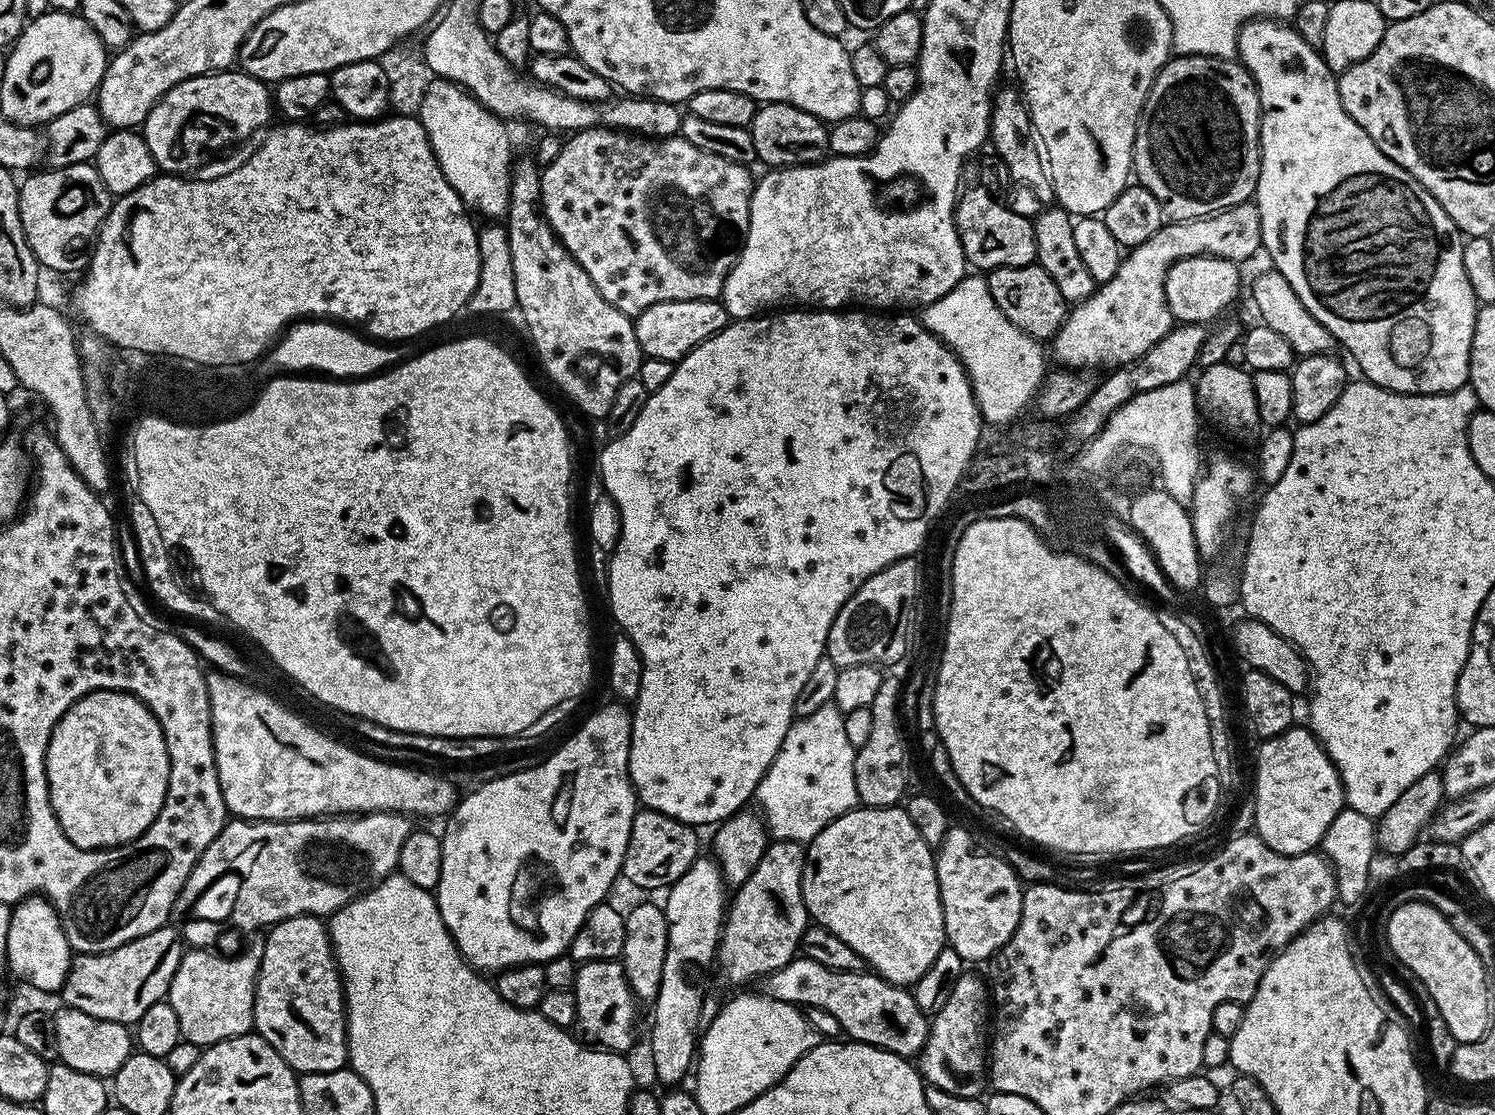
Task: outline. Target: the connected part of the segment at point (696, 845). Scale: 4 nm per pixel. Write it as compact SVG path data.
M641 807L630 826L630 842L624 855L623 879L628 879L636 888L667 889L701 855L700 840L696 837L697 829L681 820L670 818L653 808Z

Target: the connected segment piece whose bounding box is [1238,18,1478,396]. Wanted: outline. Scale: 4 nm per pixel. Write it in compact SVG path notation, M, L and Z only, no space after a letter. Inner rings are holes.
M1271 18L1249 20L1240 30L1238 60L1252 74L1256 88L1260 92L1260 177L1256 183L1254 203L1262 222L1263 251L1268 251L1272 259L1271 267L1290 282L1294 294L1330 330L1337 345L1345 348L1356 359L1361 368L1363 379L1379 388L1390 392L1406 392L1410 396L1433 396L1439 392L1452 392L1468 384L1468 367L1470 366L1470 342L1474 338L1474 322L1478 301L1474 290L1470 290L1470 278L1466 278L1466 266L1462 266L1462 250L1465 237L1455 222L1442 210L1442 206L1422 187L1402 166L1398 166L1346 114L1342 98L1338 94L1337 77L1325 62L1319 51L1312 49L1312 44L1304 36L1299 36L1287 23Z

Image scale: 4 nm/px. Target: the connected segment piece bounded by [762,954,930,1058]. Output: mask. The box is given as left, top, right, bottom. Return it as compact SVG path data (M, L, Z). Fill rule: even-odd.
M800 954L786 966L782 966L770 973L763 981L763 984L763 995L774 998L778 1002L803 1006L805 1009L827 1010L828 1013L834 1014L834 1018L838 1018L841 1033L849 1041L858 1044L869 1044L905 1058L919 1057L924 1044L927 1042L930 1020L918 1006L915 995L907 987L891 984L871 970L839 972L833 968L822 966L822 962L814 962L810 957Z

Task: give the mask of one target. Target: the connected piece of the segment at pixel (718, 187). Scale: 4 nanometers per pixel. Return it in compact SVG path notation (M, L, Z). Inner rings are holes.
M607 126L584 128L580 132L573 132L564 140L564 148L554 158L554 162L543 165L540 174L540 189L542 198L540 206L542 215L547 220L557 240L564 245L566 251L573 256L590 274L590 282L622 314L633 318L640 316L655 304L662 302L682 302L683 300L715 300L724 291L724 283L729 270L736 264L736 256L750 226L750 198L754 187L754 176L748 173L749 169L738 162L726 162L726 158L718 158L718 154L706 154L706 150L698 150L698 146L690 146L683 136L677 134L667 138L649 138Z

